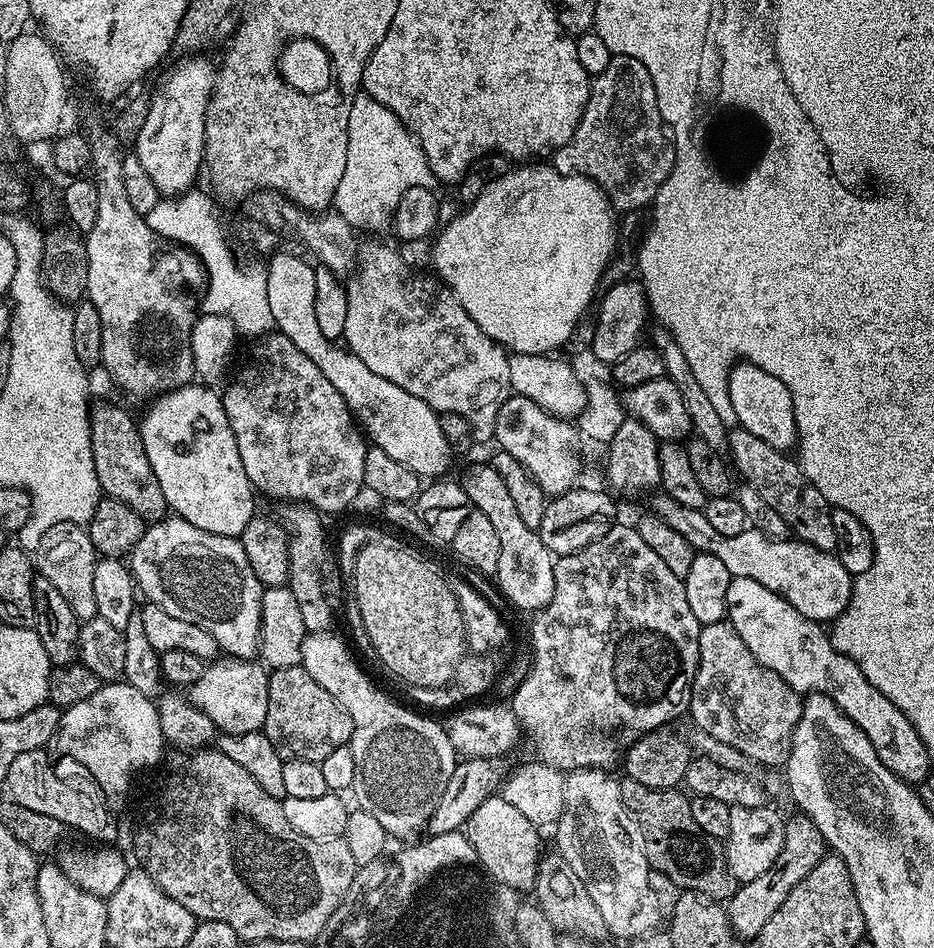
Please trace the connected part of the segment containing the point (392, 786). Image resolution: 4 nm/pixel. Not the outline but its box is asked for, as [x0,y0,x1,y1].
[300,631,458,837]

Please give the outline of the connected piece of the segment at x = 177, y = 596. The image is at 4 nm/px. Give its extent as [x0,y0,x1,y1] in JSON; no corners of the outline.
[134,514,265,660]

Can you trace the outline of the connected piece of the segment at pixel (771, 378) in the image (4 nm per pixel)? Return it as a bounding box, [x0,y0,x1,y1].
[728,362,797,450]

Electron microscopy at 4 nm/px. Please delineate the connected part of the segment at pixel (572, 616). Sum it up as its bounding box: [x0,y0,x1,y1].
[510,523,701,770]

